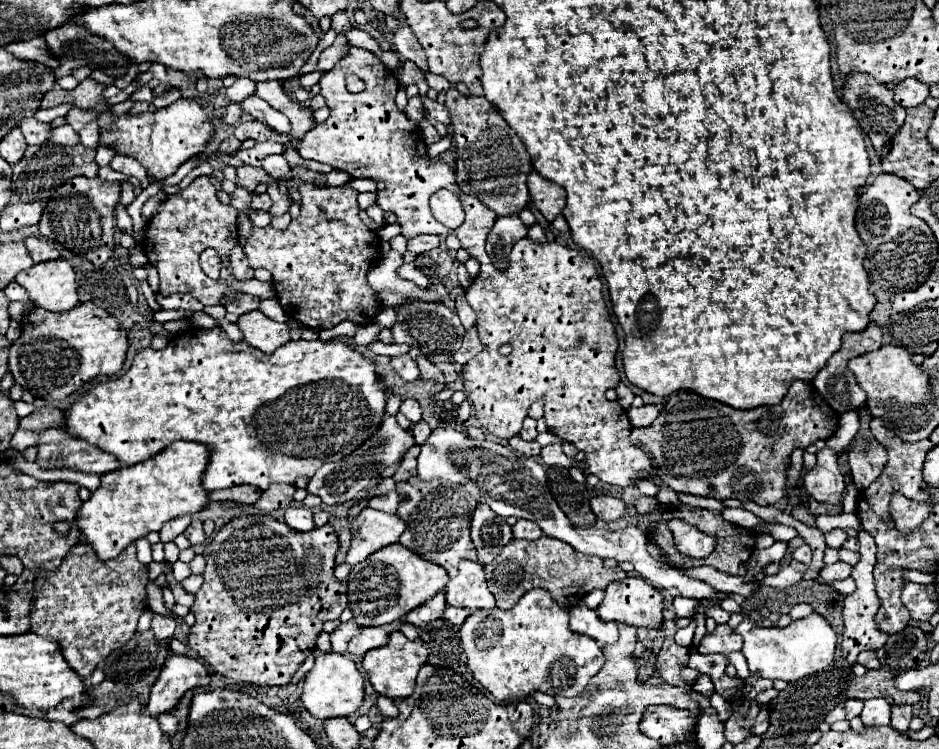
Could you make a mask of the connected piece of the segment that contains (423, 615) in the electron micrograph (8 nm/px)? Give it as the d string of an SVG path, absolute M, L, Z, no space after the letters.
M442 590L440 594L432 596L432 598L430 598L428 602L424 602L422 606L414 608L412 612L408 612L408 616L406 616L404 620L410 622L410 624L414 624L414 626L426 626L428 622L440 618L442 612L444 612L444 608L446 608L444 596L446 596L446 594L444 594L444 590Z

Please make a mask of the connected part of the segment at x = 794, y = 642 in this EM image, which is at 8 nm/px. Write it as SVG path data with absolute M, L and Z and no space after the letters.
M814 612L808 614L806 618L790 622L786 628L778 628L778 626L772 626L772 628L762 626L760 628L746 614L744 620L738 624L736 632L743 638L741 652L748 660L750 672L760 674L762 678L770 678L770 680L782 678L786 682L794 682L812 672L828 668L830 662L834 660L836 632L832 630L832 626L828 624L826 618L822 618L820 614L814 614Z

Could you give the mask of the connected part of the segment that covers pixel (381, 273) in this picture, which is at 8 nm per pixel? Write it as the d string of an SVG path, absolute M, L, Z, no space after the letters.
M392 250L386 258L380 258L368 268L368 284L384 306L396 306L410 298L440 302L440 296L436 292L428 288L418 288L414 282L402 280L396 272L400 264L402 264L402 254Z

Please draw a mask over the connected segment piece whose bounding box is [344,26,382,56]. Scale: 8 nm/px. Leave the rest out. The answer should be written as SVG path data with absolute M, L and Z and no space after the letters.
M352 26L350 30L346 30L346 32L344 32L344 36L346 36L346 40L348 40L352 46L366 48L366 50L370 50L372 54L376 54L376 56L382 56L382 50L380 50L380 46L376 44L376 40L374 40L374 38L372 38L368 32L364 32L364 30L360 30L360 28Z

